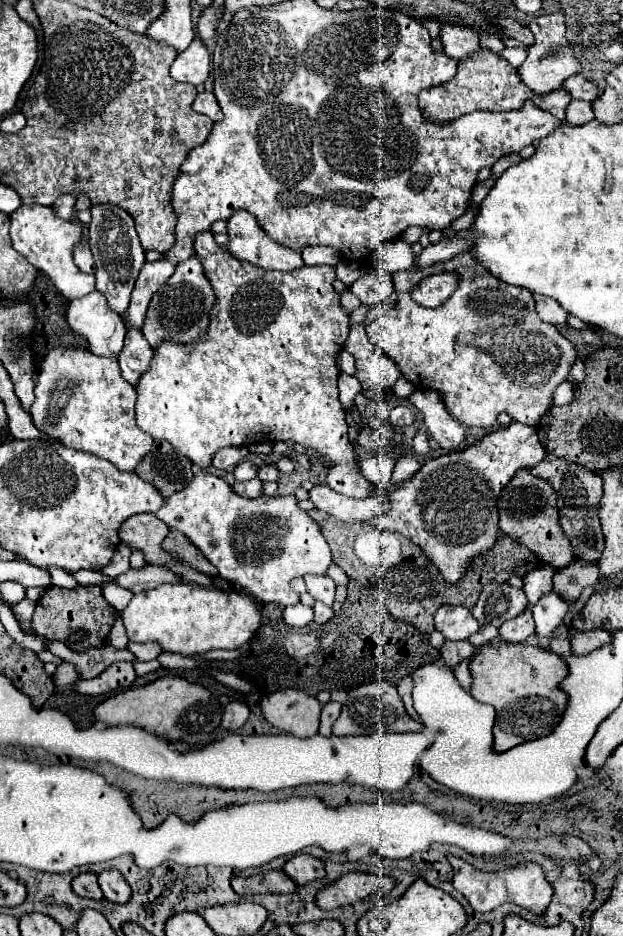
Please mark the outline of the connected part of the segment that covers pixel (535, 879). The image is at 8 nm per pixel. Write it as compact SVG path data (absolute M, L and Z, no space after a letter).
M449 855L447 857L451 867L453 867L453 887L469 901L469 905L479 911L479 913L489 913L493 909L497 909L503 903L515 903L531 913L545 913L551 897L553 897L553 887L551 883L545 879L545 873L539 865L535 863L521 863L513 869L505 869L505 871L497 871L497 873L483 873L473 869L469 863L465 863L459 857Z

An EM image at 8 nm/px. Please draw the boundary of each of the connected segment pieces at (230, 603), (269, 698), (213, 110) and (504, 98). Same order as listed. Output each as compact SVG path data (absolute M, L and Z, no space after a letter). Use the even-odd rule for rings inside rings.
M163 583L155 589L137 593L121 611L121 619L129 641L153 641L163 651L183 657L203 655L213 649L237 649L255 635L261 623L261 615L251 597L193 583Z
M285 689L275 691L269 695L263 695L261 699L263 717L275 725L277 729L295 735L295 737L309 737L317 735L311 733L319 729L319 717L321 717L321 703L299 689ZM305 727L305 729L301 729ZM297 731L309 731L309 733L297 733Z
M203 91L203 93L199 93L199 95L195 97L193 109L195 109L197 113L207 115L211 121L221 121L221 119L223 119L223 111L221 111L215 95L209 93L209 91Z
M479 51L477 55L459 61L457 75L451 81L423 89L419 93L419 107L423 115L431 115L433 121L451 121L473 111L517 111L523 107L525 99L532 100L539 109L563 119L572 96L563 88L546 95L536 94L525 87L525 83L517 75L517 69L511 67L505 59L493 55L491 51Z

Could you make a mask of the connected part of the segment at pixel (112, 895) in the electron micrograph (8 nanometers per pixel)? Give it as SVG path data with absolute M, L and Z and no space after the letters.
M103 871L99 875L99 885L101 885L107 901L123 905L131 899L131 887L123 879L123 875L117 871Z

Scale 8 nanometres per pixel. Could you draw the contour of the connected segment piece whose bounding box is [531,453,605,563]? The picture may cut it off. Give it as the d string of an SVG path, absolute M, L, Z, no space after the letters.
M549 453L545 461L541 461L537 467L531 469L533 475L549 479L553 483L553 489L557 491L557 505L561 515L561 527L565 535L569 535L575 557L583 559L587 563L597 563L601 559L601 553L605 549L605 535L601 531L599 521L599 499L603 495L603 483L601 477L585 467L577 467L575 463L567 463L565 459L559 459L557 455Z

